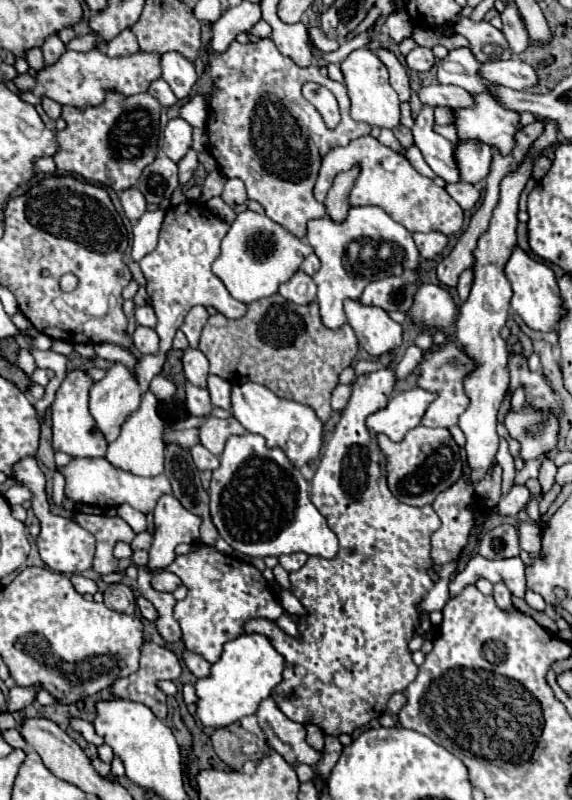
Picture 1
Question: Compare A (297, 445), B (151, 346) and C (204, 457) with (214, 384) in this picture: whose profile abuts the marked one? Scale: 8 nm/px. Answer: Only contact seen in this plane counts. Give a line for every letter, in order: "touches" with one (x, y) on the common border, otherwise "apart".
A: touches (230, 397)
B: apart
C: apart

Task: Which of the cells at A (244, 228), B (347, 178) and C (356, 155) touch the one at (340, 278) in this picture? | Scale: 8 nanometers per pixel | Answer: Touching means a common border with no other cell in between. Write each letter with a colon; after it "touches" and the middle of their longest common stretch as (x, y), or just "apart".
A: touches (308, 244)
B: touches (341, 221)
C: touches (387, 214)

